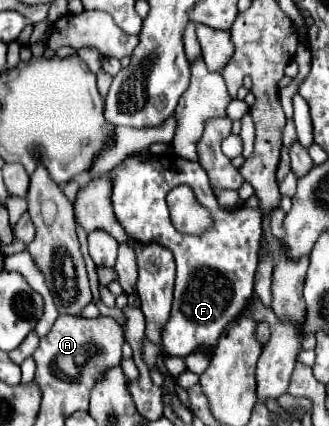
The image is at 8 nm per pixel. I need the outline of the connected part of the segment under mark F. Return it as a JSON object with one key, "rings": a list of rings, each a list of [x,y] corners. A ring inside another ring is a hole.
{"rings":[[[131,155],[123,163],[119,163],[111,169],[111,183],[113,183],[111,203],[115,207],[115,219],[125,229],[125,233],[131,239],[135,239],[137,243],[157,243],[157,245],[161,243],[175,257],[175,265],[177,265],[175,295],[173,295],[171,315],[161,329],[163,349],[173,357],[187,357],[189,353],[197,351],[201,345],[197,335],[211,335],[211,347],[215,349],[225,325],[229,321],[233,321],[239,313],[243,313],[245,307],[249,305],[249,299],[253,297],[253,279],[255,279],[255,269],[259,263],[257,253],[261,249],[261,239],[263,239],[261,209],[259,207],[251,209],[245,203],[235,209],[221,209],[211,187],[209,187],[209,177],[207,177],[205,169],[199,163],[183,159],[179,155]],[[183,183],[195,191],[199,203],[205,205],[215,219],[215,227],[211,231],[207,231],[205,235],[183,235],[171,225],[165,197],[173,187],[183,185]]]}

